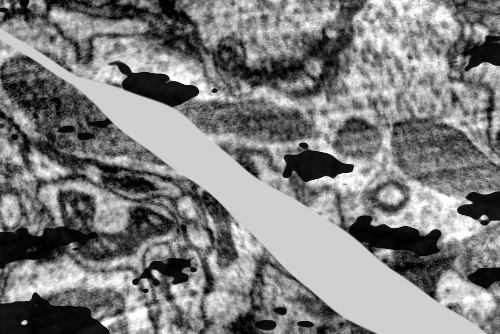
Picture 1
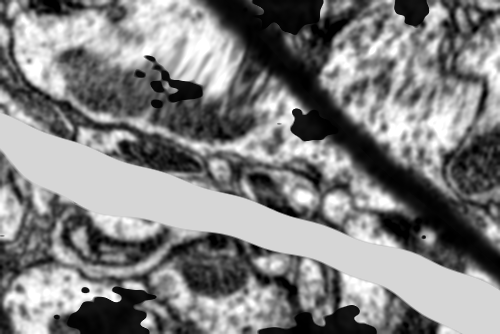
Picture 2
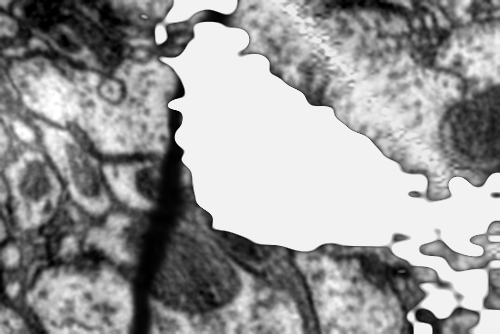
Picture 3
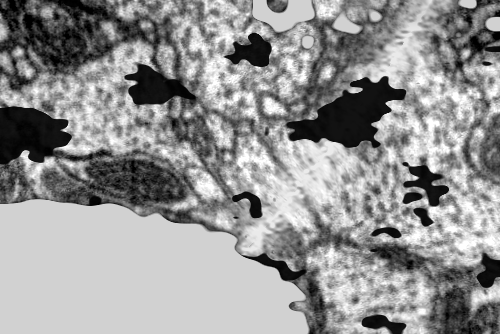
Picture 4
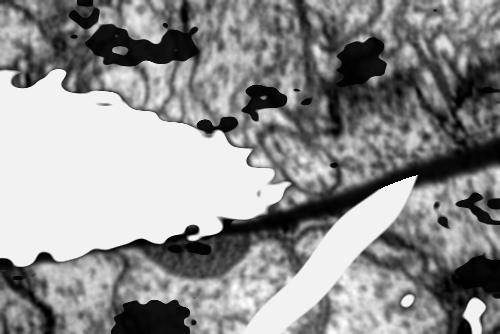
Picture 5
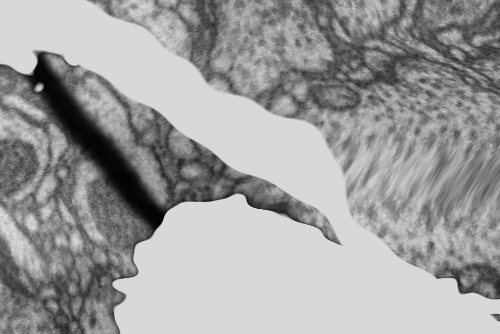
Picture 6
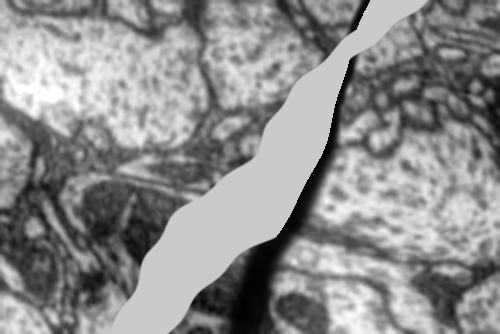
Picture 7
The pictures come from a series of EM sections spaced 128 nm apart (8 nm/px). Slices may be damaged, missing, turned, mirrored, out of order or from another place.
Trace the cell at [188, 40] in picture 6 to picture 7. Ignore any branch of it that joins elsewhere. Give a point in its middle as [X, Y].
[119, 5]

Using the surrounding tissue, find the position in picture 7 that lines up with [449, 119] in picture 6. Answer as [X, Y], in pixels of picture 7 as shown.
[445, 205]

